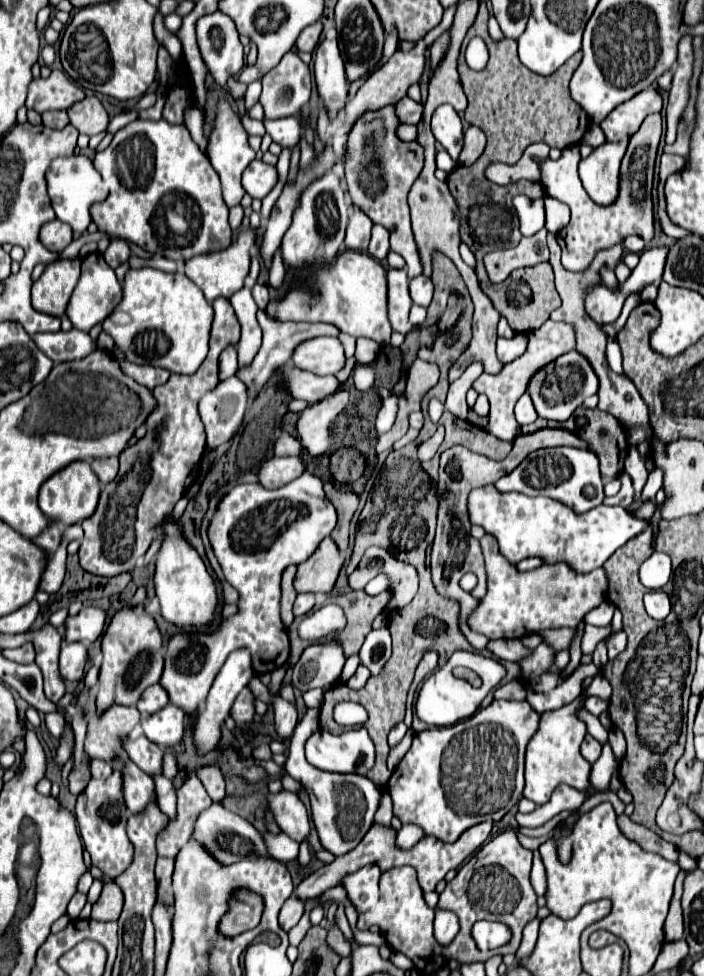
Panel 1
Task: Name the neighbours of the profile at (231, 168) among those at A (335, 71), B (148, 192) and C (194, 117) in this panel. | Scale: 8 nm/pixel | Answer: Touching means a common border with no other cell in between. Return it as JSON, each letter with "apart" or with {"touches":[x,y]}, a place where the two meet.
{"A":"apart","B":{"touches":[219,180]},"C":{"touches":[207,146]}}

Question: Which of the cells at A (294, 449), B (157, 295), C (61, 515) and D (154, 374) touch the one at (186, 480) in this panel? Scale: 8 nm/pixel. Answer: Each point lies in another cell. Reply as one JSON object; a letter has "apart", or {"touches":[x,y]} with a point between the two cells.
{"A":"apart","B":{"touches":[208,347]},"C":{"touches":[96,506]},"D":{"touches":[163,383]}}

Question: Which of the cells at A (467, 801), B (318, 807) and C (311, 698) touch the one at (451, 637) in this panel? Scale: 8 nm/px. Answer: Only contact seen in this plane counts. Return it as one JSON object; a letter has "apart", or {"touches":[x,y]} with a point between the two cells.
{"A":{"touches":[388,779]},"B":{"touches":[375,783]},"C":{"touches":[321,699]}}

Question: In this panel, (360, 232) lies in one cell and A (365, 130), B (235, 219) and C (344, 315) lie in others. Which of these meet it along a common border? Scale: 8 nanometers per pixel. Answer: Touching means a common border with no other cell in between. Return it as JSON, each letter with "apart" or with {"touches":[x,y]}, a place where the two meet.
{"A":{"touches":[364,213]},"B":"apart","C":{"touches":[355,250]}}

